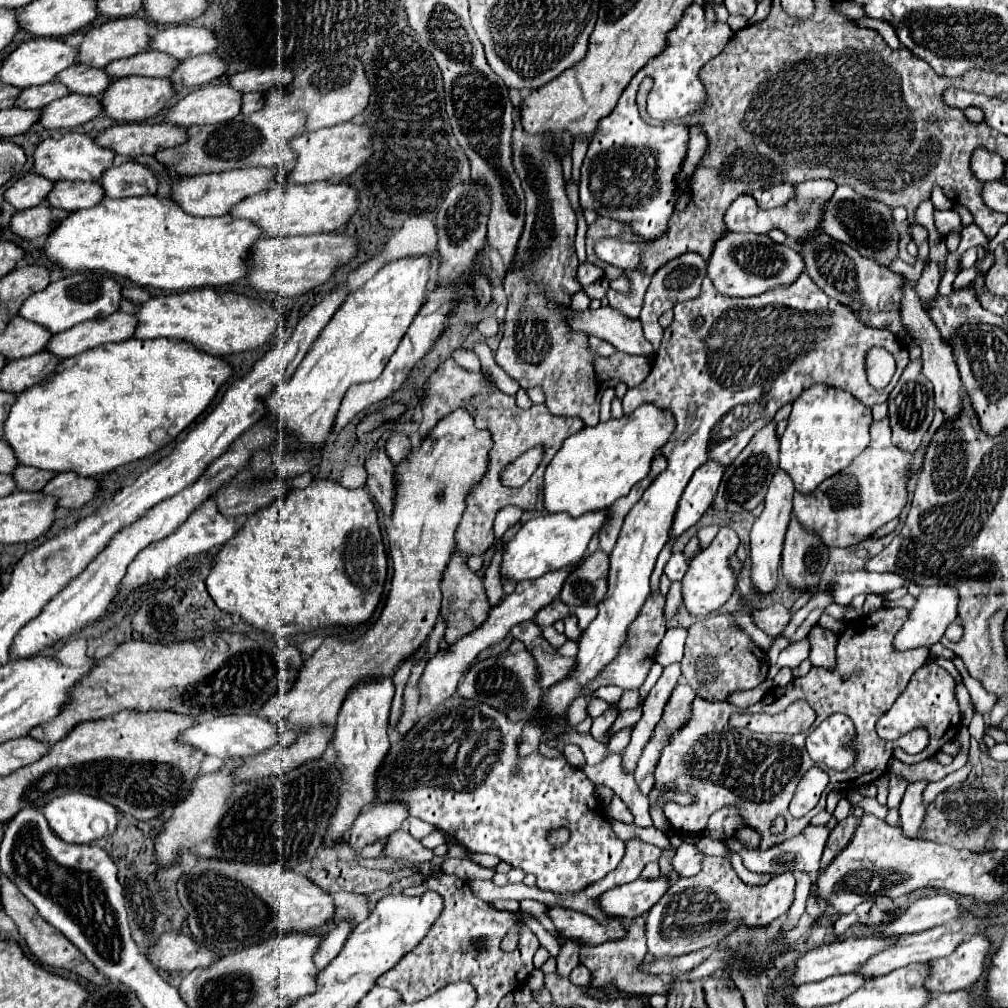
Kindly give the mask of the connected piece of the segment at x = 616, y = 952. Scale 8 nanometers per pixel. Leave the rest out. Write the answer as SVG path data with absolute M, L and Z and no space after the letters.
M646 914L631 920L626 931L626 939L620 943L602 943L598 947L580 947L580 963L586 965L592 974L591 987L602 987L606 983L612 983L620 989L620 993L614 995L654 995L654 993L668 993L666 981L658 975L642 973L640 963L644 961L644 955L648 953L645 937Z

